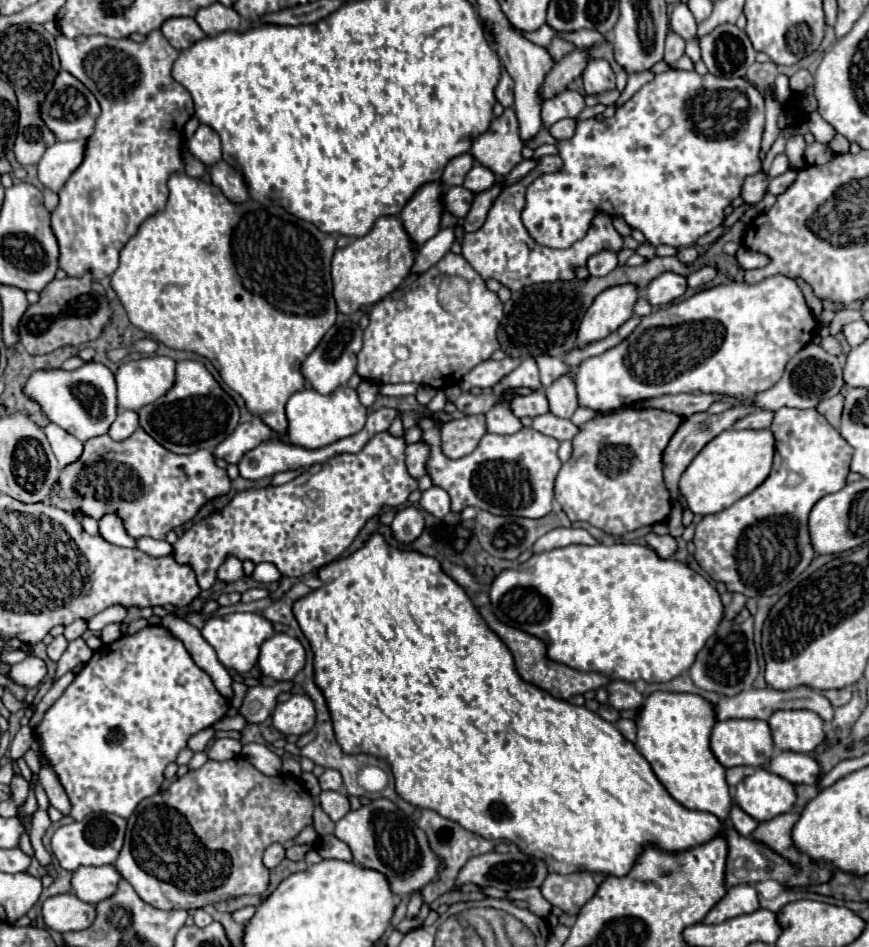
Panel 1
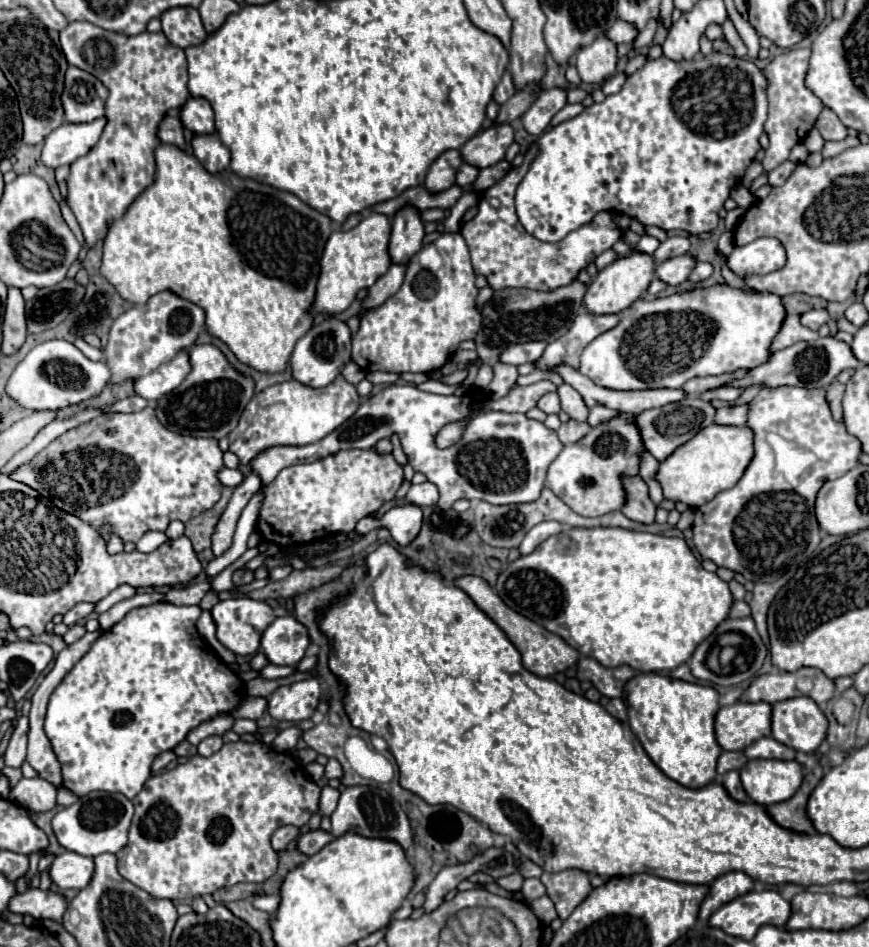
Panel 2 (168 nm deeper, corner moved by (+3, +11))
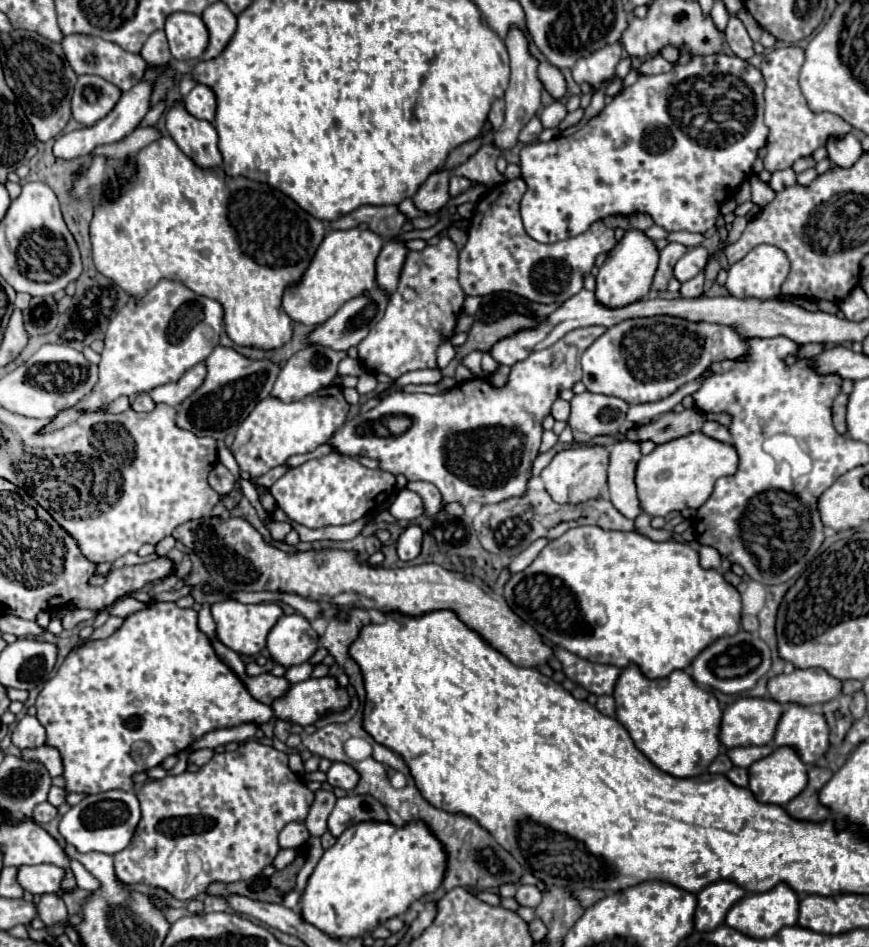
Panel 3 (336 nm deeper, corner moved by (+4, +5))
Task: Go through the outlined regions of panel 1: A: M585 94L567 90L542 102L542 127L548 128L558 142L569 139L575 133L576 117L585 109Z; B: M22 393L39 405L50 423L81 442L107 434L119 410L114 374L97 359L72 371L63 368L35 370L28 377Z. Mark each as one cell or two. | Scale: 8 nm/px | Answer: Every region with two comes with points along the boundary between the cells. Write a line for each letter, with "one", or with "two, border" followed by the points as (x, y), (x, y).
A: two, border (575, 118), (561, 118), (547, 127)
B: one

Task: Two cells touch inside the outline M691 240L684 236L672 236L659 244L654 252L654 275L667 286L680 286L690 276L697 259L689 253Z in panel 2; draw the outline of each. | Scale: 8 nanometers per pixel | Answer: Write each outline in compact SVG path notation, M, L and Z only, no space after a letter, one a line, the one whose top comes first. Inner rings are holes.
M672 236L671 238L667 238L665 242L659 244L658 249L654 252L653 259L655 263L664 262L664 260L668 260L668 258L689 254L690 248L691 240L689 240L689 238Z
M684 254L668 258L664 262L655 263L654 275L657 280L666 283L667 286L680 286L690 276L697 259L692 255Z

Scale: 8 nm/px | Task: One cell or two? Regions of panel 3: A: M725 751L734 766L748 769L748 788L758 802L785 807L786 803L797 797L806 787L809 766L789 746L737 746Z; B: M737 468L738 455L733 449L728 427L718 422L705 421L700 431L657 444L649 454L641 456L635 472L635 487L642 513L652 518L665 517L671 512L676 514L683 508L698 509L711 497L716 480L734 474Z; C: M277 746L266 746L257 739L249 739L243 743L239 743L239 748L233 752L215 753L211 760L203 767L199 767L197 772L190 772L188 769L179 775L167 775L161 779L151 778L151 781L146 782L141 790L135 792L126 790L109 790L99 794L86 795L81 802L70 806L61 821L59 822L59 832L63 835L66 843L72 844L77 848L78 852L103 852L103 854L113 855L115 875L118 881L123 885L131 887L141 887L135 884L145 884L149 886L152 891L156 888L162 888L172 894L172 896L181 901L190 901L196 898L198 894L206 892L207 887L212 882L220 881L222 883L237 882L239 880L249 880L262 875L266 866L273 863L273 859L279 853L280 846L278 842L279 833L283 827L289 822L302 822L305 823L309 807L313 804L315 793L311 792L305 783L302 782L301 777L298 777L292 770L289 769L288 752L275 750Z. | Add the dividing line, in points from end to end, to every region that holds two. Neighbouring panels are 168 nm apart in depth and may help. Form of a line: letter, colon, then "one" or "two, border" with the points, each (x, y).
A: two, border (774, 747), (767, 755), (757, 759), (748, 769)
B: two, border (700, 430), (714, 439), (731, 445)
C: two, border (136, 792), (141, 812), (140, 819), (128, 844), (113, 855)

